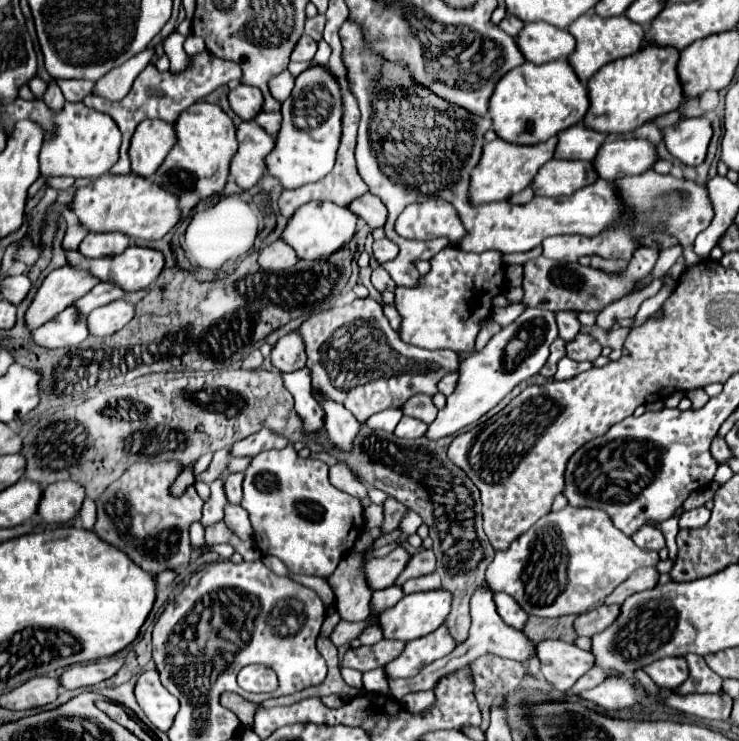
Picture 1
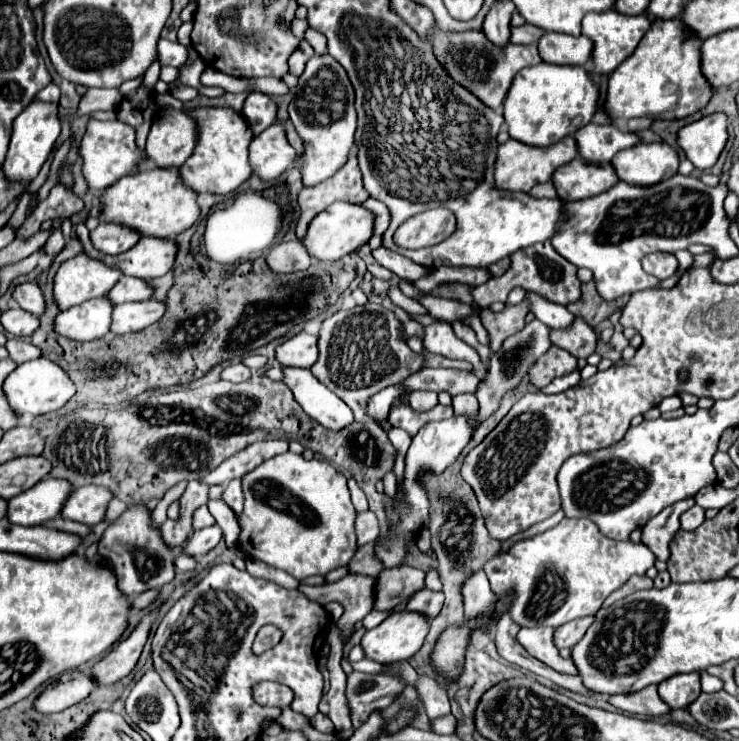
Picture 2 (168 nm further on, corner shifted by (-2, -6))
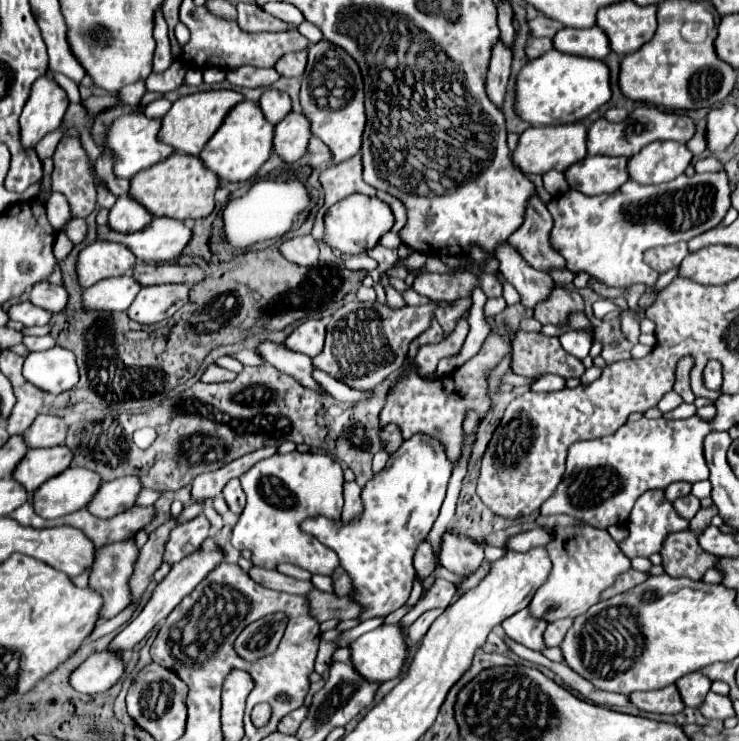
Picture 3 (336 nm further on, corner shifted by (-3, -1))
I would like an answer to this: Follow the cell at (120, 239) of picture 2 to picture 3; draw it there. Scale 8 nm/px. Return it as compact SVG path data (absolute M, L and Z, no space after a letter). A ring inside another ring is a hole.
M120 196L116 200L114 208L110 210L110 220L108 220L110 228L118 232L136 232L148 226L148 222L152 222L152 214L148 214L148 210L140 206L140 202L128 196Z

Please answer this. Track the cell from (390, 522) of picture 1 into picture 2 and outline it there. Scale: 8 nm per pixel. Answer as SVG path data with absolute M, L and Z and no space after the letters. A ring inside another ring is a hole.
M371 541L369 545L361 545L355 553L355 557L349 561L349 569L351 573L363 573L363 575L379 575L379 571L383 571L383 563L375 561L375 541Z

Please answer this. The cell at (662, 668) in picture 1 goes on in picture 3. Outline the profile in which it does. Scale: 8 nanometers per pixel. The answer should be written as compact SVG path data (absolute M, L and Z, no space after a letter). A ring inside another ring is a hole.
M700 672L686 674L684 678L680 678L676 682L684 704L690 708L698 708L700 702L704 702L706 694L710 692L710 684L712 684L710 678L704 678L704 674L700 674Z

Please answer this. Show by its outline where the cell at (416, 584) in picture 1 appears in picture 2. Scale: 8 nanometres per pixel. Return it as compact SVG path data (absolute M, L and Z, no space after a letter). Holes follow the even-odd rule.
M421 589L415 595L411 595L411 599L405 605L409 611L419 611L425 613L427 617L437 617L441 607L443 607L443 593L441 591L427 591Z

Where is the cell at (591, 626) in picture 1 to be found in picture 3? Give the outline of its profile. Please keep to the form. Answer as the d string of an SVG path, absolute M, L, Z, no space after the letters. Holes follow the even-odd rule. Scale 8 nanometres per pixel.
M564 618L564 620L556 620L556 622L550 622L546 632L544 632L544 644L550 648L550 646L560 646L560 642L564 640L568 628L572 626L572 618Z

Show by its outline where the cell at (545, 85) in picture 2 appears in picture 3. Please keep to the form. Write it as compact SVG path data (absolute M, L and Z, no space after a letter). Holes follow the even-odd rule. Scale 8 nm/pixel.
M550 50L530 60L516 80L516 112L534 126L570 124L584 120L612 96L610 70L602 60Z

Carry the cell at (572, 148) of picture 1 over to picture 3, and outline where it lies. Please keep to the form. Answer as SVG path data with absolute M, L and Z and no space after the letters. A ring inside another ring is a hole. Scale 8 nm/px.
M638 106L630 112L630 118L624 122L608 122L606 118L596 120L588 130L588 154L604 154L604 156L626 156L632 158L644 146L656 140L674 140L686 144L696 134L696 122L686 114L674 114L658 110L656 106Z

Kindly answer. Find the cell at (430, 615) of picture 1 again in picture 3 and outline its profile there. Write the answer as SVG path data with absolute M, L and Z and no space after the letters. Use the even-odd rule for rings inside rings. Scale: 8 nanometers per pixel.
M398 624L386 626L360 636L350 646L350 664L368 682L388 682L396 678L404 666L408 646L406 634Z

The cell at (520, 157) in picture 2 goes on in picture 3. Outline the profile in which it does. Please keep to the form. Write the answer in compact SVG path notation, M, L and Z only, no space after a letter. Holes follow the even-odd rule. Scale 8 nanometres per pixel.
M582 122L568 124L568 126L532 126L520 136L520 144L512 154L512 160L520 166L524 172L534 174L546 174L548 170L566 172L572 164L586 158L586 136L588 130Z

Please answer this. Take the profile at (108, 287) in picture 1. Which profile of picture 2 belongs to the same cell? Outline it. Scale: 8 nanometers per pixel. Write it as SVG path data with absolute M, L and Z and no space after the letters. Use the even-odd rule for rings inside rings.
M121 277L119 283L115 283L115 287L107 293L107 299L111 299L113 305L127 301L147 301L151 299L151 287L141 279Z

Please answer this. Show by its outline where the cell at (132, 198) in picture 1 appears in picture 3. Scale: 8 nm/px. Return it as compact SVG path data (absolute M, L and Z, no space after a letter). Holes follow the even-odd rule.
M174 152L164 162L158 162L130 182L130 198L138 200L148 208L152 216L170 216L176 220L204 218L214 210L214 194L220 186L220 178L212 174L198 156Z

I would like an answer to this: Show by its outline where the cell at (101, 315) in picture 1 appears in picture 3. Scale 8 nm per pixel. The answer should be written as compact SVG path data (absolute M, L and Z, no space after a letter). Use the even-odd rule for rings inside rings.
M156 284L156 286L144 286L136 300L128 308L128 316L140 324L156 324L160 320L170 318L172 312L180 310L188 302L188 292L190 288L186 284Z

